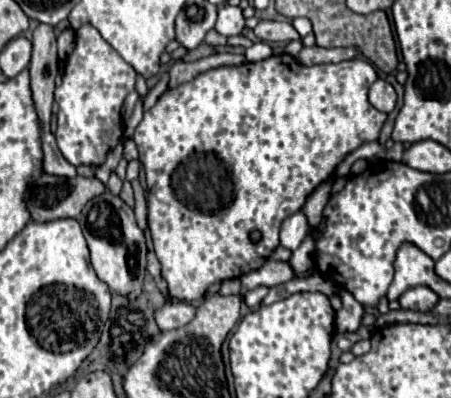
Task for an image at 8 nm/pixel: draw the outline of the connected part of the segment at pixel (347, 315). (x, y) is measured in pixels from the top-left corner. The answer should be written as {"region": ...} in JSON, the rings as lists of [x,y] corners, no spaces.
{"region":[[[344,288],[340,290],[340,294],[342,294],[342,310],[336,312],[334,330],[336,332],[356,332],[362,322],[364,306],[360,302],[356,302]]]}

